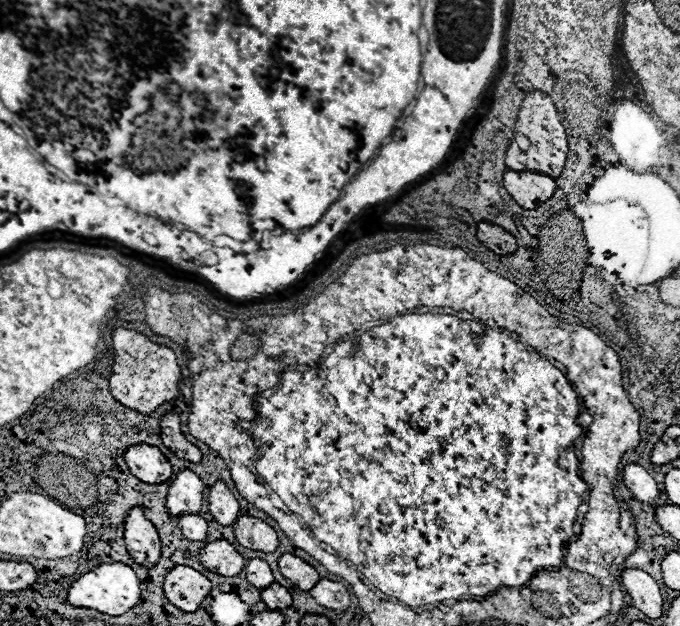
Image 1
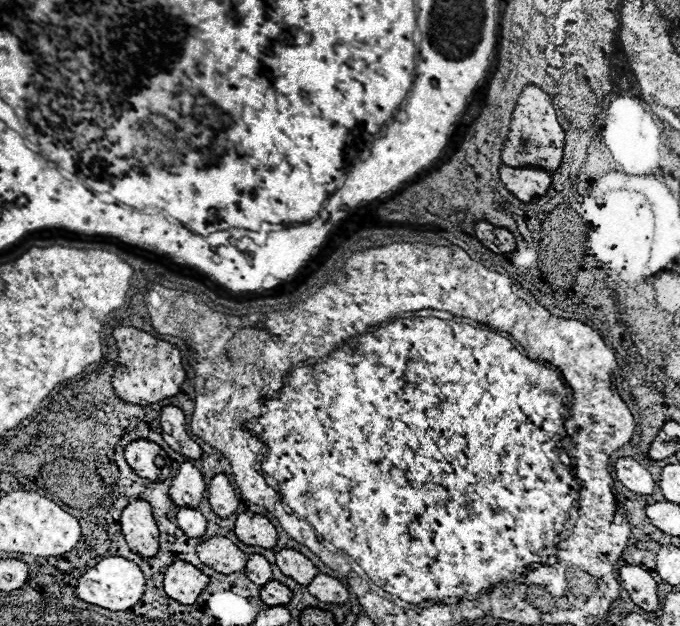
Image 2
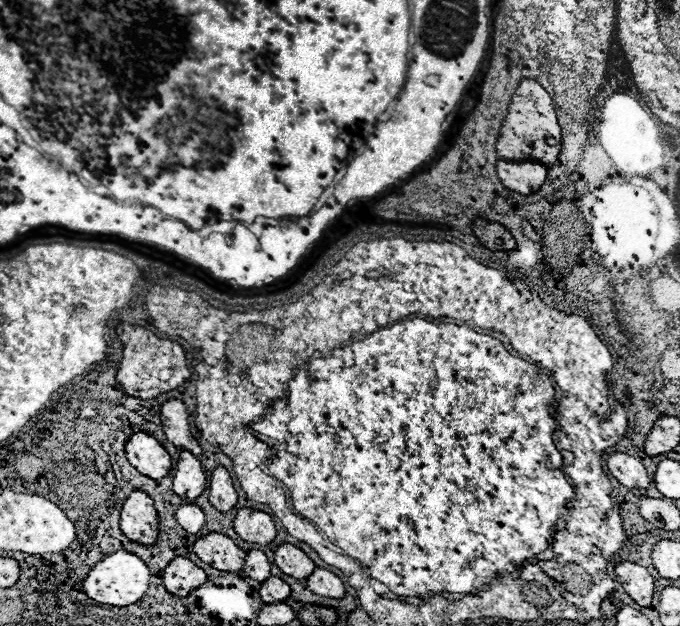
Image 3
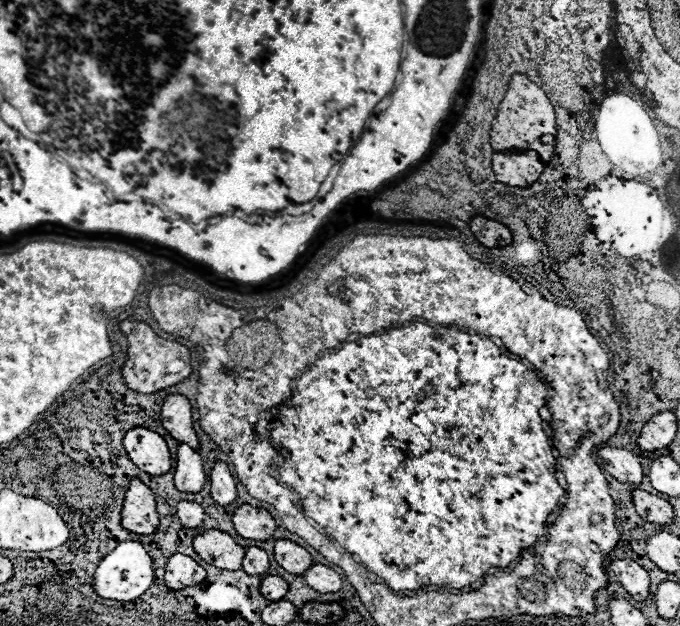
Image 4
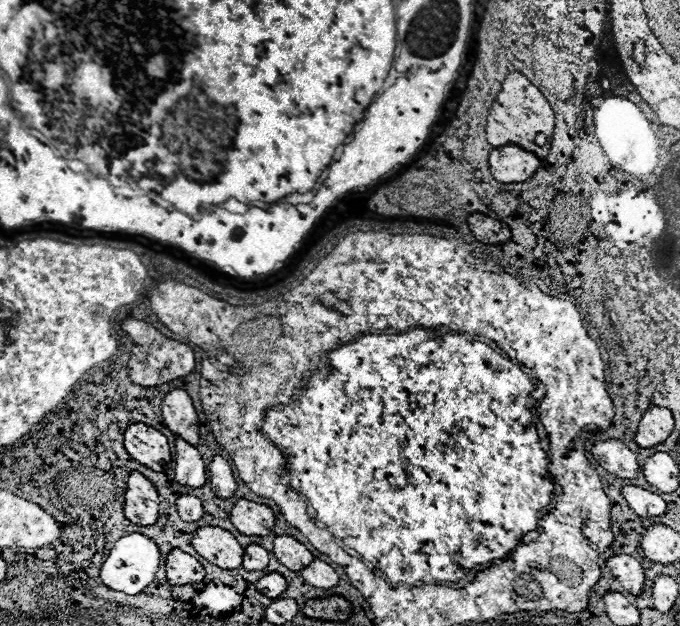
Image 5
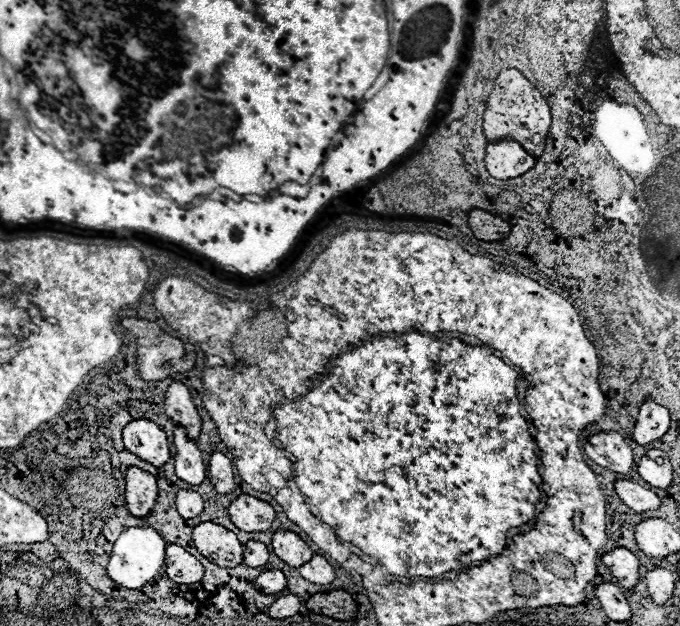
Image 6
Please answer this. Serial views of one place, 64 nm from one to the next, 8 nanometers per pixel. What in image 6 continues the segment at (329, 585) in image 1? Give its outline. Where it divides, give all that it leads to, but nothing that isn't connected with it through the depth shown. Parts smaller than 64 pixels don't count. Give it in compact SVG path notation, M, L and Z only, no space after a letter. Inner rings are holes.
M314 554L314 558L308 564L300 566L298 570L300 570L302 578L306 578L312 584L320 584L320 586L332 584L334 578L336 578L334 568L322 556L318 556L318 554Z

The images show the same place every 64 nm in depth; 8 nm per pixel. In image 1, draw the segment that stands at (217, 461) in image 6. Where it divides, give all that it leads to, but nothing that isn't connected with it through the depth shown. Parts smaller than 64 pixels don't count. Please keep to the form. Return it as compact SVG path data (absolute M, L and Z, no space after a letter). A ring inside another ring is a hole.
M216 482L210 490L208 508L212 518L222 526L232 526L240 516L240 504L224 482Z

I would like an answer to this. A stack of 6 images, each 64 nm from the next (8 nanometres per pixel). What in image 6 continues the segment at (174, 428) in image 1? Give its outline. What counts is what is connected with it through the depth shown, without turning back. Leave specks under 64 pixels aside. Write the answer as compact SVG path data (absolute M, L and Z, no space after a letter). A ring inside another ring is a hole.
M172 382L166 392L166 416L172 420L174 426L182 426L186 430L188 440L198 440L202 422L190 392L182 382Z

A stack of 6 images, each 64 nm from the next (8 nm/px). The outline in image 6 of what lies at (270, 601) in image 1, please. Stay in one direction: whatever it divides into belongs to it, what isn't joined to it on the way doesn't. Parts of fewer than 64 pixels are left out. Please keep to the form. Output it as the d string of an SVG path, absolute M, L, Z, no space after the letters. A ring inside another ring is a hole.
M268 570L256 578L256 588L264 594L278 594L286 588L286 576L280 570Z

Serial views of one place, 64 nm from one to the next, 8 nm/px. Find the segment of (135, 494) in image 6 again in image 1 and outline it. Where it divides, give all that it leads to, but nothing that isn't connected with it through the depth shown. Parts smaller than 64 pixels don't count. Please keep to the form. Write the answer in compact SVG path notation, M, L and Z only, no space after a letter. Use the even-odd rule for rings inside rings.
M134 508L124 522L126 552L144 568L154 568L160 560L160 538L156 528L148 518L144 518L140 508Z

